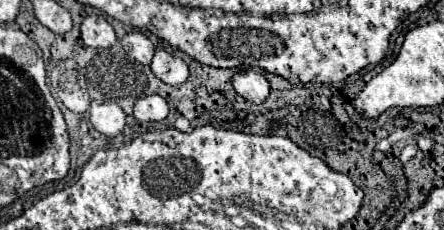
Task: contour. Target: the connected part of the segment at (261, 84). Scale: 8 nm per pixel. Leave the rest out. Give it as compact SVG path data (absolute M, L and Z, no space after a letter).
M253 69L235 71L233 87L241 97L245 97L251 103L263 103L269 95L269 81Z

